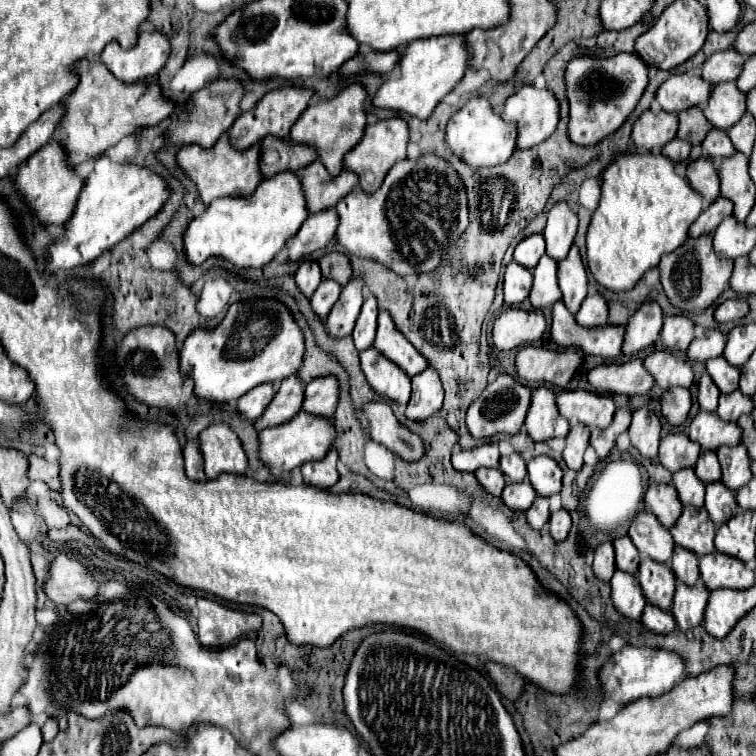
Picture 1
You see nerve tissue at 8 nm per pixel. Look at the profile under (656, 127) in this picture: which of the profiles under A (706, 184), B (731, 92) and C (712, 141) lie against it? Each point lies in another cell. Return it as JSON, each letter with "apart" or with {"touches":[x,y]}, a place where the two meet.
{"A":"apart","B":"apart","C":"apart"}

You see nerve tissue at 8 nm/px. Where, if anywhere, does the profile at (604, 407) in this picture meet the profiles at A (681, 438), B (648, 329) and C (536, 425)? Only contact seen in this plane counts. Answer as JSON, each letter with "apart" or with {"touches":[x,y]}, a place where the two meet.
{"A":"apart","B":"apart","C":{"touches":[559,411]}}

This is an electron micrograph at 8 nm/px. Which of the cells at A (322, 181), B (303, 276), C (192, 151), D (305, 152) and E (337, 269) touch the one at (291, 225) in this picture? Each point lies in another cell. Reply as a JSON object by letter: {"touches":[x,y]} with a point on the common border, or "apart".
{"A":{"touches":[304,193]},"B":"apart","C":{"touches":[237,195]},"D":{"touches":[282,171]},"E":"apart"}

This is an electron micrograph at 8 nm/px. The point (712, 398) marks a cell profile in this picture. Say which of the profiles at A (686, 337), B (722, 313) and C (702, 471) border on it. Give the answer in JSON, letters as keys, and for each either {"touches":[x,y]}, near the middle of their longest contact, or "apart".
{"A":"apart","B":"apart","C":"apart"}

